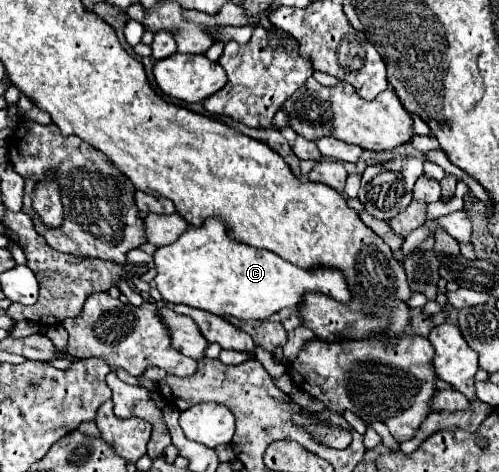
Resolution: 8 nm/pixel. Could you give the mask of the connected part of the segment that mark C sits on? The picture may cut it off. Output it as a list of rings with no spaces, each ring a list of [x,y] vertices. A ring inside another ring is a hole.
[[[208,218],[200,228],[190,226],[174,244],[158,248],[154,264],[158,272],[154,278],[156,288],[166,302],[186,304],[216,316],[266,320],[282,308],[298,306],[308,292],[320,292],[342,304],[352,298],[338,268],[304,270],[268,250],[236,242],[228,236],[228,228],[220,218]]]

